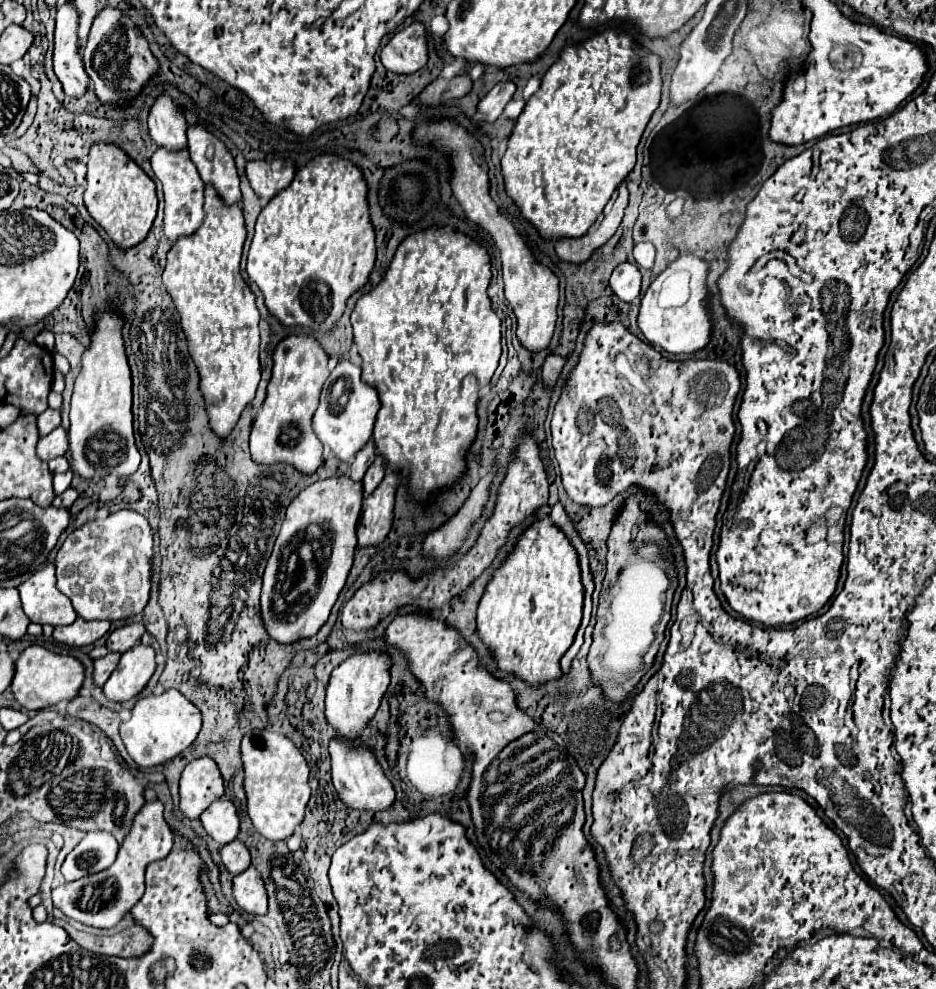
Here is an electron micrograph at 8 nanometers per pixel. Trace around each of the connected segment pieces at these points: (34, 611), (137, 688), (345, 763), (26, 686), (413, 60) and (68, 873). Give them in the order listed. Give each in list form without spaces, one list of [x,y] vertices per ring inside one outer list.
[[[46,564],[36,570],[28,580],[18,586],[18,590],[22,598],[22,608],[32,622],[60,626],[70,624],[78,618],[68,596],[64,596],[56,588],[54,564]]]
[[[142,644],[134,646],[122,654],[120,666],[112,672],[102,690],[110,702],[126,702],[144,690],[154,670],[154,650]]]
[[[332,738],[330,740],[330,760],[332,760],[334,788],[348,808],[356,808],[362,812],[384,812],[394,806],[396,792],[394,792],[392,782],[384,776],[374,754],[368,748],[362,748],[360,742],[346,746],[340,740]]]
[[[32,644],[16,660],[16,674],[10,684],[10,690],[26,710],[44,710],[58,702],[74,698],[82,686],[82,680],[84,666],[76,658],[54,654],[40,644]]]
[[[414,22],[394,34],[380,54],[382,64],[396,74],[412,74],[420,70],[428,60],[426,30],[420,22]]]
[[[88,832],[84,840],[66,856],[62,874],[66,882],[80,880],[84,876],[106,870],[114,864],[118,854],[118,842],[106,832]]]

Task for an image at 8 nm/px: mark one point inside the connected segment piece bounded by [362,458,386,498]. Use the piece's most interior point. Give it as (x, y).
(376, 472)

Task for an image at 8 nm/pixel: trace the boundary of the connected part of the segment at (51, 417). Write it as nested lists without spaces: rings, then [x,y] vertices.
[[[46,410],[38,416],[38,430],[40,430],[40,436],[46,436],[50,434],[56,426],[60,424],[60,412],[58,410]]]

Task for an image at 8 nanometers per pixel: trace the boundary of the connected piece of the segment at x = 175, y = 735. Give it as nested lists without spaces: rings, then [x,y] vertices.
[[[174,688],[162,692],[160,696],[140,698],[132,708],[132,718],[120,724],[120,736],[130,758],[144,768],[160,766],[176,758],[196,740],[198,732],[200,732],[200,710]]]

